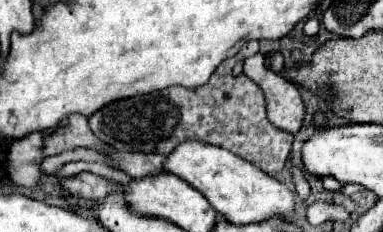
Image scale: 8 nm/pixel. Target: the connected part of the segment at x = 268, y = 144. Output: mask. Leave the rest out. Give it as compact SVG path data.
M249 40L233 58L223 60L209 78L209 82L199 86L199 90L171 86L153 94L117 100L95 112L89 120L89 126L99 140L117 150L155 152L167 156L177 144L199 140L225 148L235 156L255 164L267 174L277 174L291 152L293 136L289 132L275 128L269 122L263 90L245 74L237 78L231 74L237 62L257 52L259 42Z

